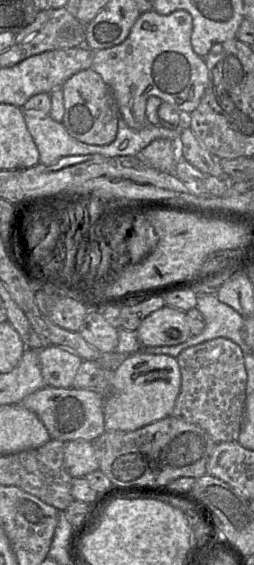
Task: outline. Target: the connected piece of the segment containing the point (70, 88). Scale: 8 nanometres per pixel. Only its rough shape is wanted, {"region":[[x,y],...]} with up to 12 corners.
{"region":[[94,69],[62,86],[65,128],[81,143],[105,146],[120,113]]}

